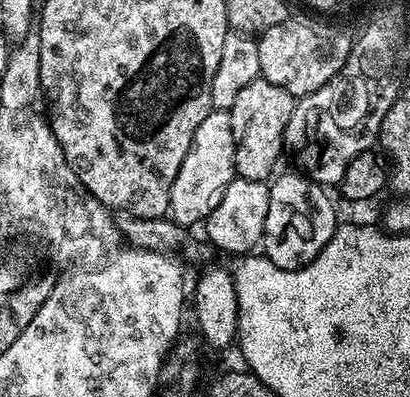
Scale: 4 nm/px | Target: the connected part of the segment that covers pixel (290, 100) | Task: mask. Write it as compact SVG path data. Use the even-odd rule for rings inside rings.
M262 78L254 80L237 94L229 110L234 138L236 175L243 179L266 181L273 170L281 150L284 151L284 131L287 129L295 98L283 87Z

